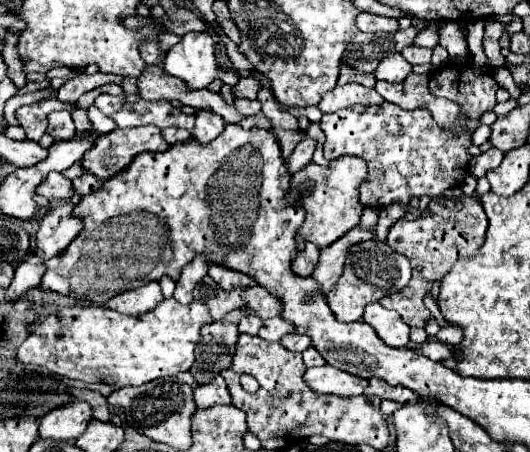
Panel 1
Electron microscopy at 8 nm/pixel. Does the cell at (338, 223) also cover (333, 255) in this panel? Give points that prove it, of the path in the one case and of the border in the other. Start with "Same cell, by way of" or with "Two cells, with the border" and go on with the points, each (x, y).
Two cells, with the border (321, 249), (328, 248), (328, 246), (331, 246), (331, 243), (342, 238), (344, 234), (347, 234), (354, 226), (359, 224)

